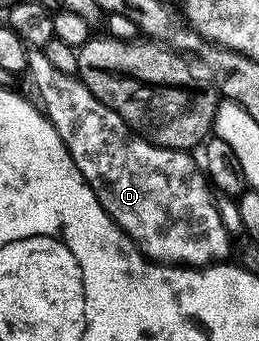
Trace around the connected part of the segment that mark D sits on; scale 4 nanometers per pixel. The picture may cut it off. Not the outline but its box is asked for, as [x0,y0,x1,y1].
[28,49,231,267]

